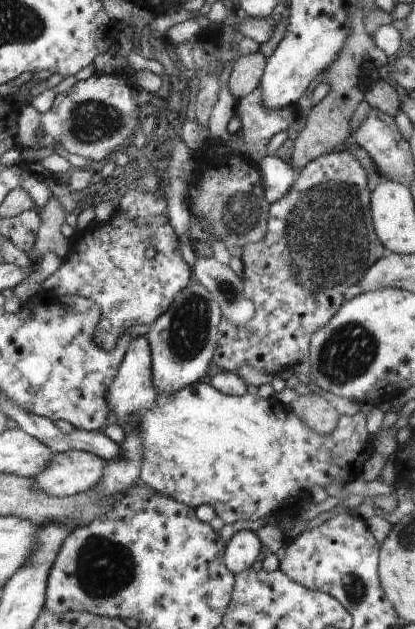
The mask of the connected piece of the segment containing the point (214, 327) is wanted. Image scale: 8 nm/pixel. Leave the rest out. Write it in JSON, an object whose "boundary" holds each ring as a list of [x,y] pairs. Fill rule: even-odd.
{"boundary":[[[193,281],[175,297],[169,310],[150,326],[146,336],[154,362],[154,386],[162,396],[174,395],[174,392],[200,382],[210,366],[214,350],[218,350],[221,323],[222,310],[212,300],[211,293]]]}

